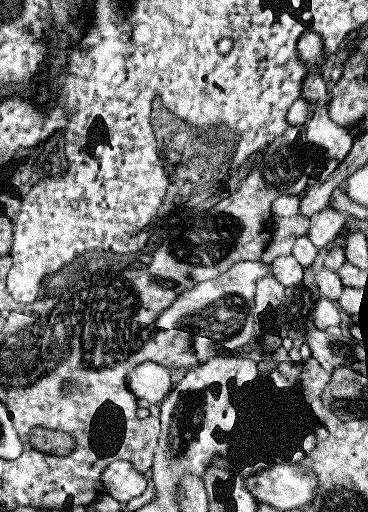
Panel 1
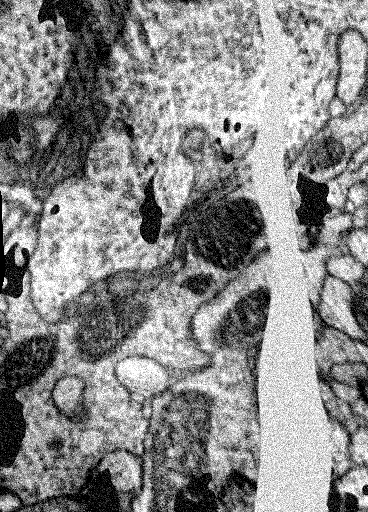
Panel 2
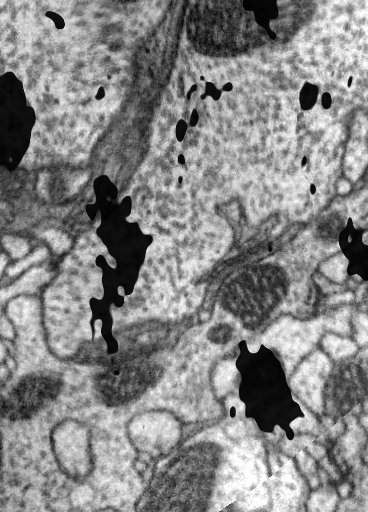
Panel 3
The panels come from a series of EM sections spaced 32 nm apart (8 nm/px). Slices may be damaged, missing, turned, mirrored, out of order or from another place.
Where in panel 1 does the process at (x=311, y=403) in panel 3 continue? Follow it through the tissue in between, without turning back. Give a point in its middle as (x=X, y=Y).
(x=269, y=292)

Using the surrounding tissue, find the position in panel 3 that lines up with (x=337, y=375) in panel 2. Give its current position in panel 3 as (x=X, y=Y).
(x=285, y=444)

